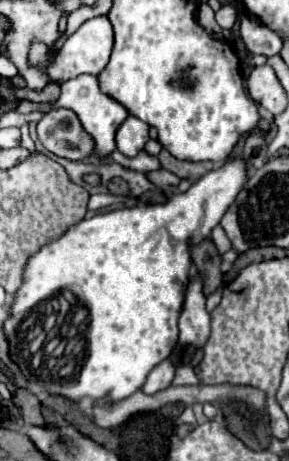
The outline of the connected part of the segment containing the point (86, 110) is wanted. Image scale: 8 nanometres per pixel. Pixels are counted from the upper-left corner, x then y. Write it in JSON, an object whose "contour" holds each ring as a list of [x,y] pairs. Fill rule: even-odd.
{"contour":[[[80,74],[80,76],[64,82],[62,84],[62,94],[60,94],[60,98],[56,102],[30,102],[30,100],[22,100],[16,110],[22,112],[22,114],[30,114],[34,110],[48,112],[48,110],[56,110],[56,108],[68,108],[68,110],[76,112],[76,116],[80,118],[84,130],[96,140],[96,154],[98,156],[108,156],[116,148],[116,142],[114,142],[116,130],[128,118],[128,110],[120,102],[116,102],[114,98],[104,94],[100,90],[98,76],[92,76],[92,74]]]}

